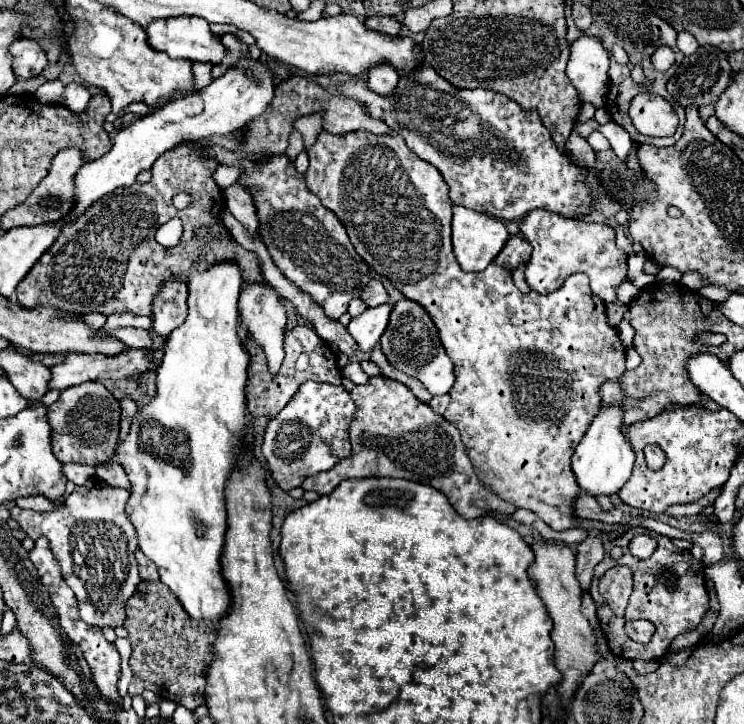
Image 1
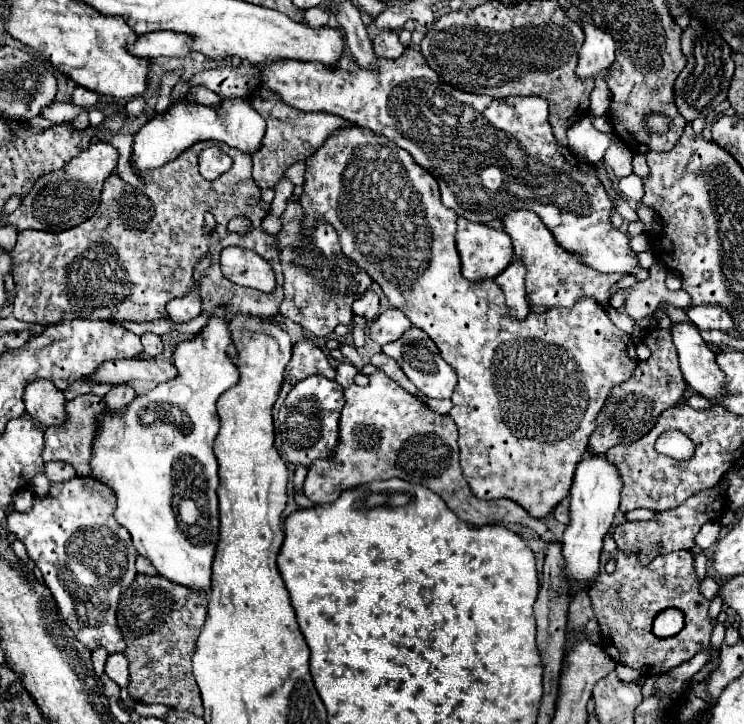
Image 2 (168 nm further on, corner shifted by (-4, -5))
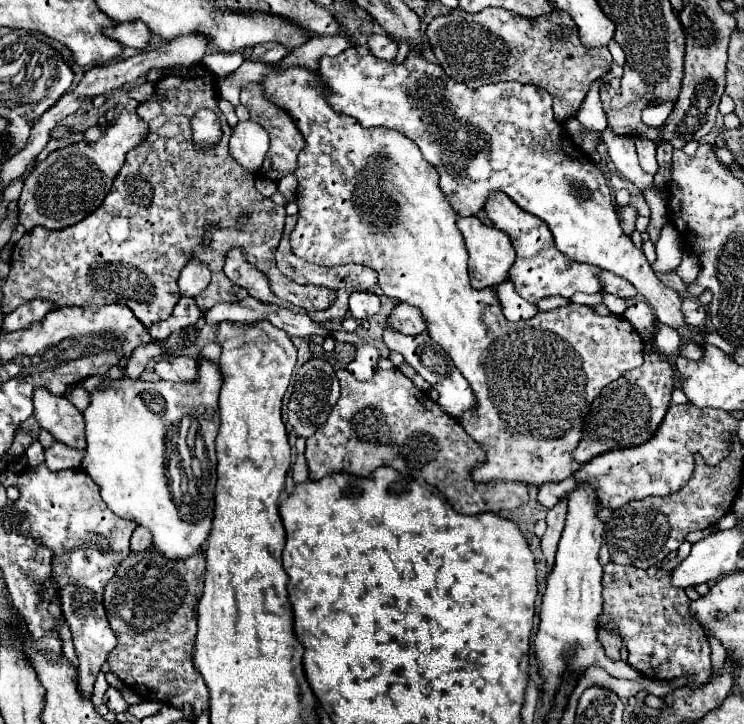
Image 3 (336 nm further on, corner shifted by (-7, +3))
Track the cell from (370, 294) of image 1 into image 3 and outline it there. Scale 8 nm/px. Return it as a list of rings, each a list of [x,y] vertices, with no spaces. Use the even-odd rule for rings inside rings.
[[[353,292],[353,296],[349,296],[349,310],[357,320],[371,318],[379,312],[379,296],[373,292]]]

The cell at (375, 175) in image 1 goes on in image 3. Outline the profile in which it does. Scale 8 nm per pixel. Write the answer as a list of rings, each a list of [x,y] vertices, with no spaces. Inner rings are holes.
[[[287,68],[281,70],[277,74],[269,74],[263,80],[265,86],[265,94],[269,100],[273,100],[275,104],[279,104],[281,108],[285,108],[291,118],[297,122],[297,128],[301,130],[301,134],[305,136],[305,148],[299,154],[299,166],[295,170],[297,178],[299,178],[299,188],[297,188],[297,202],[299,202],[299,220],[291,232],[291,248],[299,258],[305,258],[309,262],[317,262],[317,264],[325,264],[325,266],[335,266],[335,264],[349,264],[349,262],[357,262],[363,266],[373,268],[379,274],[379,286],[383,290],[385,296],[391,296],[399,302],[407,302],[415,308],[421,310],[421,316],[425,320],[427,326],[427,334],[445,348],[445,352],[451,356],[453,364],[457,366],[459,372],[463,372],[463,376],[467,378],[467,382],[473,388],[475,394],[475,402],[477,406],[471,412],[463,412],[459,422],[463,424],[465,432],[485,450],[487,460],[479,462],[475,468],[471,468],[471,478],[479,484],[487,484],[487,482],[521,482],[527,486],[543,486],[547,482],[561,482],[565,478],[571,478],[581,464],[577,464],[577,460],[573,460],[573,450],[577,448],[581,436],[583,436],[583,422],[585,416],[591,408],[591,402],[599,396],[599,392],[613,380],[617,380],[621,374],[625,374],[627,370],[633,370],[637,366],[643,364],[643,338],[639,336],[639,332],[625,322],[625,318],[621,316],[599,316],[591,306],[585,304],[573,304],[569,302],[563,308],[551,310],[551,312],[537,312],[533,318],[525,320],[525,322],[509,322],[503,312],[501,312],[501,304],[497,300],[497,294],[493,288],[485,288],[485,290],[475,290],[469,284],[469,272],[467,272],[467,248],[465,248],[465,240],[461,236],[461,230],[457,228],[457,212],[453,212],[453,206],[449,204],[449,200],[445,200],[445,194],[441,192],[439,186],[439,174],[437,170],[421,156],[421,150],[417,148],[417,144],[413,140],[409,140],[407,136],[403,136],[397,130],[387,130],[387,128],[363,128],[361,124],[357,124],[357,120],[335,112],[327,102],[323,92],[319,92],[319,84],[313,76],[315,72],[309,72],[305,68]]]

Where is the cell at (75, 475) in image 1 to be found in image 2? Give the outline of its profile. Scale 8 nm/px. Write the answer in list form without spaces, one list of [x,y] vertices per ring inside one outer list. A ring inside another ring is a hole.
[[[46,462],[44,464],[44,474],[50,482],[66,482],[76,476],[74,466],[66,462]]]

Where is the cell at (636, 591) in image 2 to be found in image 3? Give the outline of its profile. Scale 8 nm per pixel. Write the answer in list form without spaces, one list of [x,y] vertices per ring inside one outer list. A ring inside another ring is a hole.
[[[605,564],[603,566],[603,612],[599,624],[613,624],[629,650],[629,666],[655,680],[673,680],[689,676],[689,684],[705,684],[711,674],[709,640],[697,618],[689,612],[689,596],[683,588],[669,584],[669,574],[663,578],[649,576],[647,570]]]

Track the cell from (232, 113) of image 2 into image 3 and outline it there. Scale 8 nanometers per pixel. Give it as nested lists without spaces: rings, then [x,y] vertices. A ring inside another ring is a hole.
[[[247,120],[233,126],[229,152],[243,168],[247,168],[249,172],[257,172],[263,164],[267,150],[269,150],[269,134],[265,134],[265,128],[261,128],[261,124]]]

